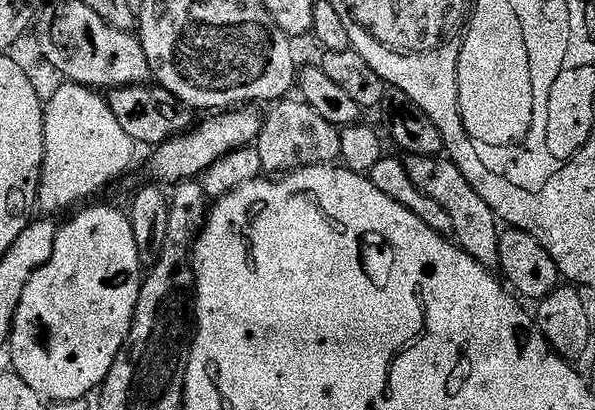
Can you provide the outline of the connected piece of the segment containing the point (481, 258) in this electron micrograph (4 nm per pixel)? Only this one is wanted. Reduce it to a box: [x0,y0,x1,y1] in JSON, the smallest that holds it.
[405,156,500,269]

